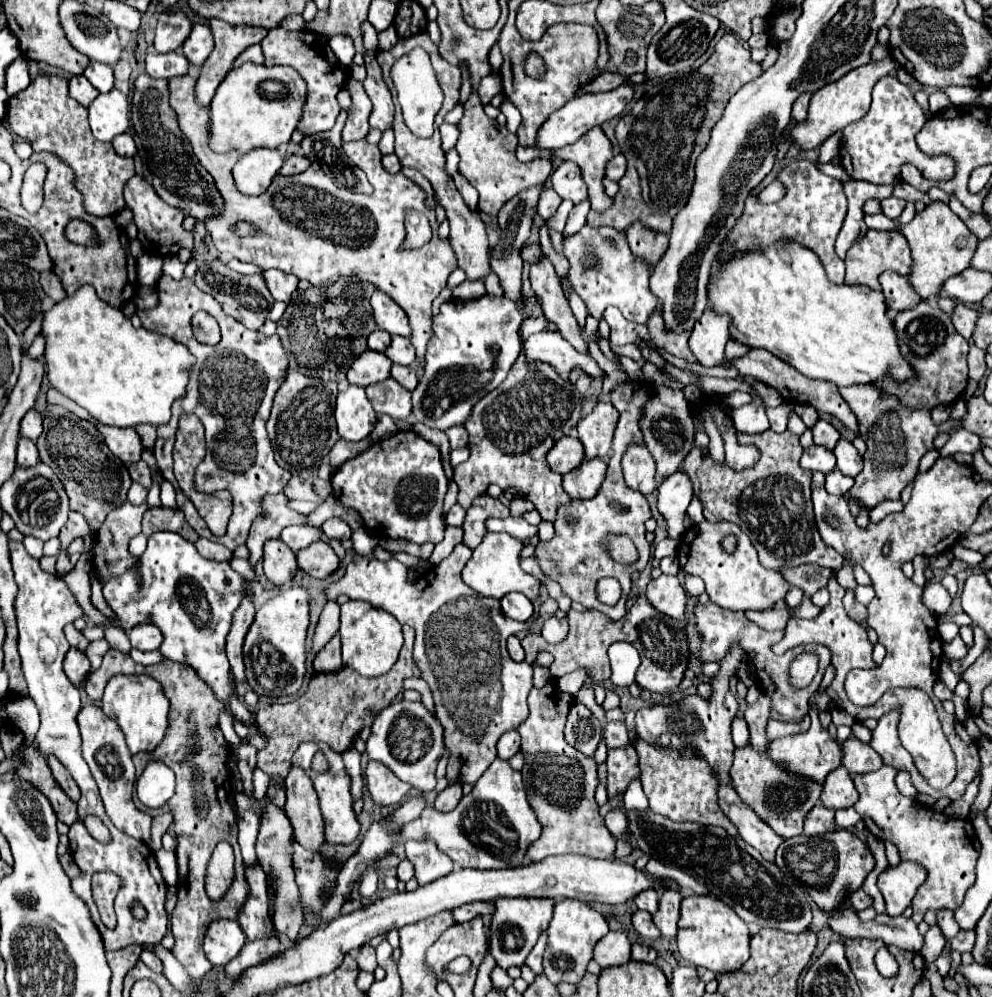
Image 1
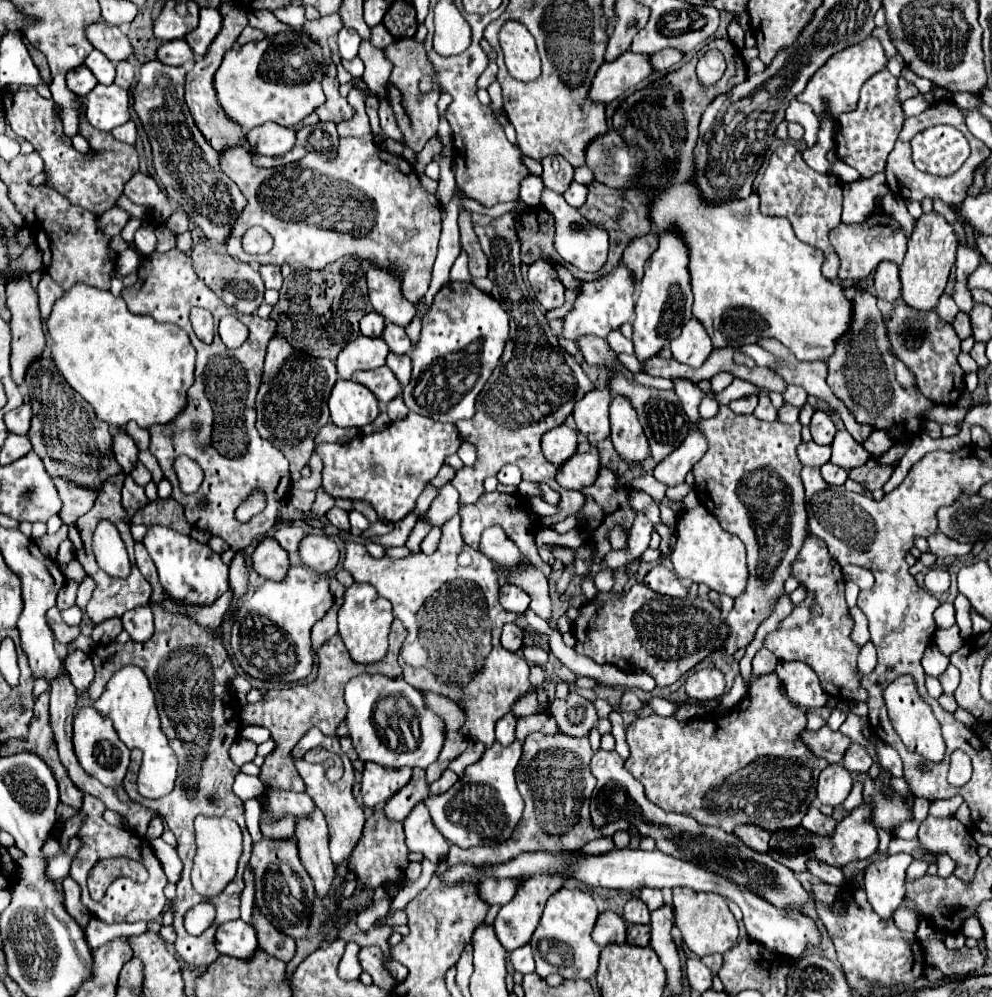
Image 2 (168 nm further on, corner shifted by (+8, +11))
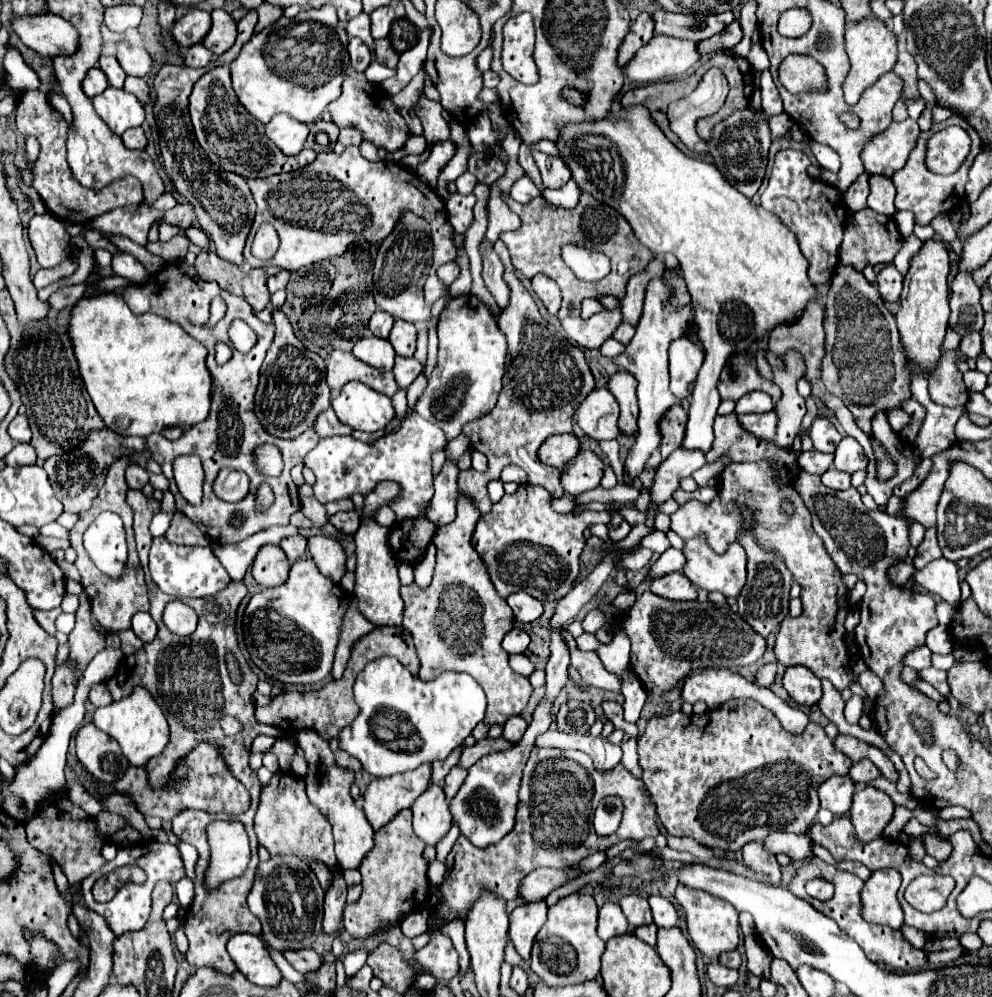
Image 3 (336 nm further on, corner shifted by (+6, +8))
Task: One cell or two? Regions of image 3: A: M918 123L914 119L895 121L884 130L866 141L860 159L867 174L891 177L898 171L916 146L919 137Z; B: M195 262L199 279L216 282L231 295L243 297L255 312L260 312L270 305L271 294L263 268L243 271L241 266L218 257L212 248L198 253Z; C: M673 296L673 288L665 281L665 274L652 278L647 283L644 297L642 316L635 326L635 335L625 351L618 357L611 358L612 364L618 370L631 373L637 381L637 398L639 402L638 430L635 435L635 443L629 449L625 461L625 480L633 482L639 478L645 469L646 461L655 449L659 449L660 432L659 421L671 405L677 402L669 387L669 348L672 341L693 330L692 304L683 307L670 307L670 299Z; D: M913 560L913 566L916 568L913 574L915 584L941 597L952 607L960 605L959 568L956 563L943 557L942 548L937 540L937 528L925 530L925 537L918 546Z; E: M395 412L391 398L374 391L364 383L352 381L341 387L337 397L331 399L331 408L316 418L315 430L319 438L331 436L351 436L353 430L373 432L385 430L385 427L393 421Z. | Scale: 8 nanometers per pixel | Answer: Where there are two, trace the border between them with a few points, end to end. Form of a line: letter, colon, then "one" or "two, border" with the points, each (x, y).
A: one
B: one
C: one
D: two, border (942, 556), (932, 560), (923, 568), (916, 570)
E: two, border (330, 408), (341, 422), (344, 422), (353, 429)

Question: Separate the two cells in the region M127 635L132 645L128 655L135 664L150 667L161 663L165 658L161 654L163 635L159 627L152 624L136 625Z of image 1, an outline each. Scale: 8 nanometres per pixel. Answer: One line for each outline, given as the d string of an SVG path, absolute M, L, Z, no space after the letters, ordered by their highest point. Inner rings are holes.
M152 624L136 625L127 632L128 639L134 649L140 651L156 651L161 650L163 641L162 632L160 628Z
M131 648L130 653L128 653L129 658L132 658L135 664L144 666L152 666L153 664L161 663L165 658L164 655L161 654L161 650L156 651L140 651L139 649Z

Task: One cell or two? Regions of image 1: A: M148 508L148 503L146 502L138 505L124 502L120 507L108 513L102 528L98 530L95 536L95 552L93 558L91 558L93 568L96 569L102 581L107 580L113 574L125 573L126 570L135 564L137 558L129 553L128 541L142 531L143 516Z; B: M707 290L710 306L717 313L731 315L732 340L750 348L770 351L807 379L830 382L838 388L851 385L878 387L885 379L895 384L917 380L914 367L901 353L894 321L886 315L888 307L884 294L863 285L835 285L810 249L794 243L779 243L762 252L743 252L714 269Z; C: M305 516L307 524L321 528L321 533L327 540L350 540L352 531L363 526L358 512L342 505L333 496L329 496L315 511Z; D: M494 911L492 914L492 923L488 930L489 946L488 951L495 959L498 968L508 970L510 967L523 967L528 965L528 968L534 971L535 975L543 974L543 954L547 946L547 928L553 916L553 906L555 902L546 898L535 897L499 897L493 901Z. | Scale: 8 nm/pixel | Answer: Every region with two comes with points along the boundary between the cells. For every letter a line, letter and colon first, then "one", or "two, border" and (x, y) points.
A: one
B: one
C: two, border (321, 527), (328, 518), (336, 517), (341, 518), (352, 530)
D: two, border (545, 931), (539, 936), (527, 954), (524, 961), (525, 964)

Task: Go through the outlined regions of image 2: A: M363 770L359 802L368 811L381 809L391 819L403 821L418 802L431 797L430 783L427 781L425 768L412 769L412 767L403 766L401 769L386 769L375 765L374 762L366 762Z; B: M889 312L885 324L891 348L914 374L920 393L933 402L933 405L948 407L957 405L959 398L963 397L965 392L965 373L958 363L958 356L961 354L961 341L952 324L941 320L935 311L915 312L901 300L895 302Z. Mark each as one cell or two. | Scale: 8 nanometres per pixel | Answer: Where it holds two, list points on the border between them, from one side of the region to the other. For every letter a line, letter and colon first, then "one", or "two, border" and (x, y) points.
A: two, border (413, 769), (412, 777), (381, 809)
B: one

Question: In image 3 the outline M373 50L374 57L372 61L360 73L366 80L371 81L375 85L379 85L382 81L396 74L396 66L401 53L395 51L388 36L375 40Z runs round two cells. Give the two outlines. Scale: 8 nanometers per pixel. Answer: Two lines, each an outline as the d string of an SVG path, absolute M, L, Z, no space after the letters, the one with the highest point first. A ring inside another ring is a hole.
M388 36L375 40L373 50L376 61L382 63L385 67L389 67L389 69L396 68L401 53L395 51Z
M373 57L372 61L368 64L368 67L363 69L363 71L360 73L365 77L366 80L371 81L371 83L375 85L379 85L379 83L382 83L382 81L393 77L396 72L396 68L389 69L389 67L385 67Z

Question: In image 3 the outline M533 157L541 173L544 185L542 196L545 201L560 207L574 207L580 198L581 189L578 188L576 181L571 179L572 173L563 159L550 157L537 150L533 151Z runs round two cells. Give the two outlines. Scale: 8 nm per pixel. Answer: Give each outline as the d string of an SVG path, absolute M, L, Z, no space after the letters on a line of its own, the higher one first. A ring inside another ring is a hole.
M533 151L534 162L540 170L542 183L547 189L560 189L572 177L563 159L550 157L540 151Z
M570 178L566 185L560 187L560 189L544 188L542 196L544 196L545 201L549 201L552 205L571 208L578 203L580 194L581 189L578 188L576 181Z

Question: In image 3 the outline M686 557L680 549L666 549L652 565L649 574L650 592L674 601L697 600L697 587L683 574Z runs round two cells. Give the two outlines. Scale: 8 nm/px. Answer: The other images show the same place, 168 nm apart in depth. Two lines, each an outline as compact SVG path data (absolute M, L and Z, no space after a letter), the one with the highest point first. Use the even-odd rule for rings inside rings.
M670 546L664 553L660 554L658 560L652 565L647 577L648 579L653 579L673 571L683 572L685 563L686 557L684 557L683 551Z
M673 571L650 579L650 592L674 601L697 600L697 587L683 572Z

